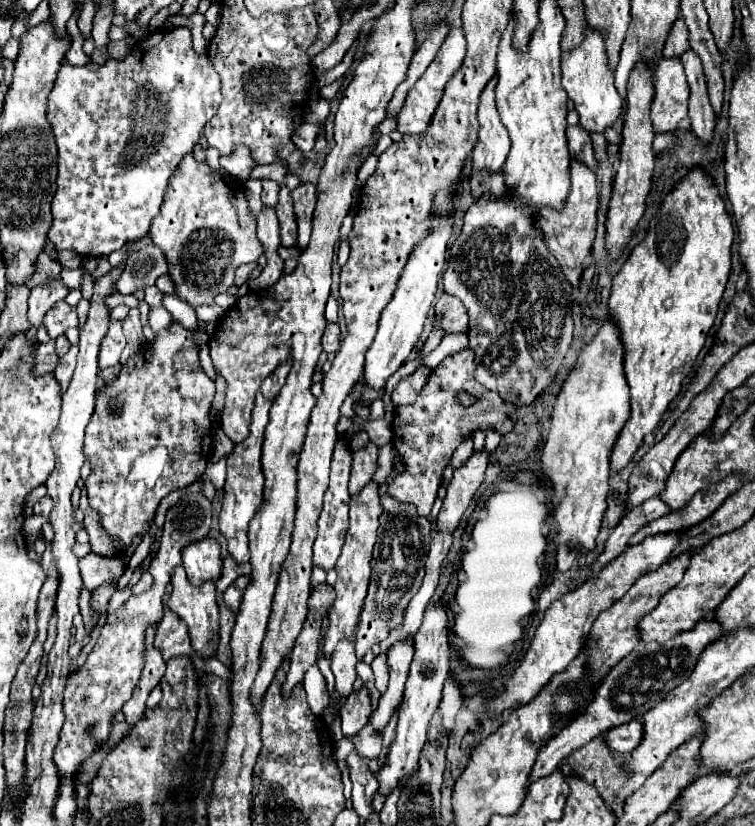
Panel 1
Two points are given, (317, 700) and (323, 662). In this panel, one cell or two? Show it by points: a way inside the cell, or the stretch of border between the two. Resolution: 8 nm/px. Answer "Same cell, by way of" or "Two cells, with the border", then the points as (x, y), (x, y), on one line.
Two cells, with the border (316, 664), (318, 665), (322, 675), (326, 679), (327, 690), (330, 691), (330, 694)

